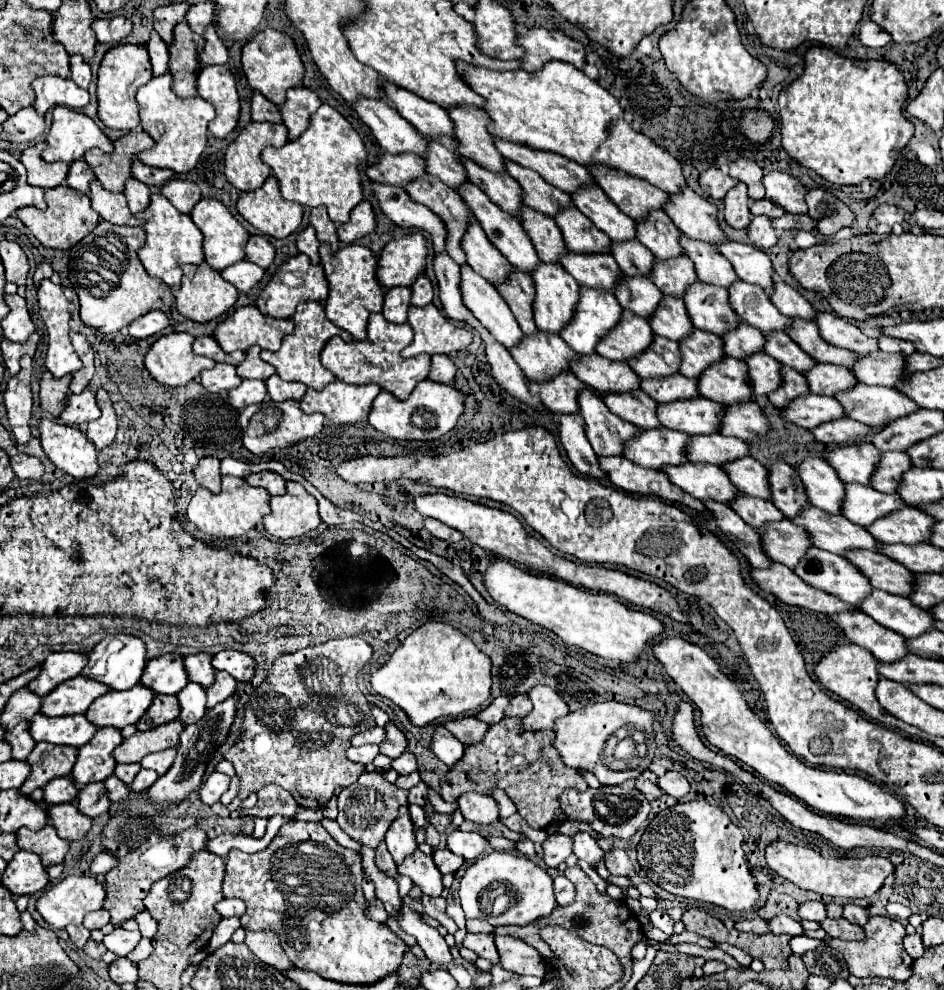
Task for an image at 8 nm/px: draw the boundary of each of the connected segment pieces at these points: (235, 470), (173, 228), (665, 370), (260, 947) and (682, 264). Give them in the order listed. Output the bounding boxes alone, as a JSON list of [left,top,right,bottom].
[[220,458,302,484],[135,194,202,290],[628,336,680,378],[244,928,292,972],[652,256,696,296]]

